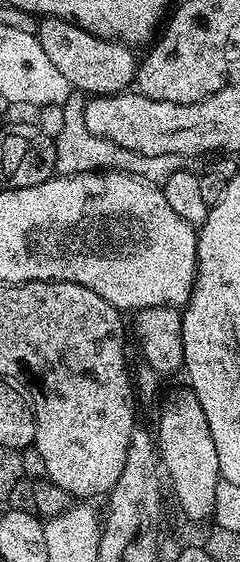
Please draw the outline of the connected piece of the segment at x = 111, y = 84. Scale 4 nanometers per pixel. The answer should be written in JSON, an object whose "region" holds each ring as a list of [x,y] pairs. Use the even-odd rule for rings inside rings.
{"region":[[[41,17],[39,23],[41,26],[36,27],[35,34],[39,43],[42,44],[44,53],[78,94],[112,97],[115,93],[126,92],[134,84],[139,57],[138,54],[133,54],[136,52],[130,46],[125,45],[122,41],[108,41],[91,35],[87,31],[83,31],[83,27],[70,21],[64,21],[62,17]]]}

